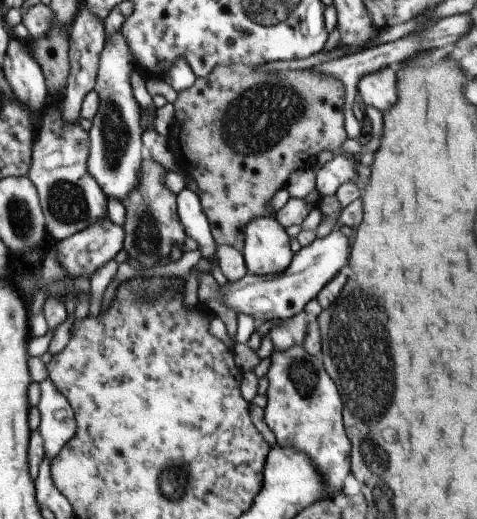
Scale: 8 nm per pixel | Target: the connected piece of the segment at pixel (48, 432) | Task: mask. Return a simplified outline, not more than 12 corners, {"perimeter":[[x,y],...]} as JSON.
{"perimeter":[[49,379],[36,408],[44,455],[51,460],[74,435],[67,399]]}

